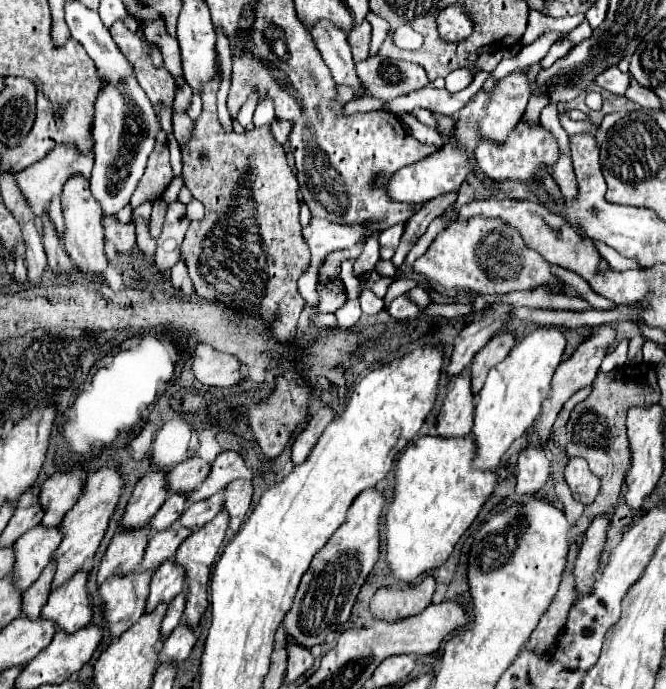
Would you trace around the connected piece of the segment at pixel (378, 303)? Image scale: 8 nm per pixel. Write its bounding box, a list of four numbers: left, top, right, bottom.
[359,289,384,315]

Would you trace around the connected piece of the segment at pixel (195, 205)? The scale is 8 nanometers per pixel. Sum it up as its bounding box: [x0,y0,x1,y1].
[186,199,204,220]

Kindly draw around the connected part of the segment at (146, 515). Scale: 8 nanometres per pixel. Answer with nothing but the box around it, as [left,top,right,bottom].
[120,471,168,527]

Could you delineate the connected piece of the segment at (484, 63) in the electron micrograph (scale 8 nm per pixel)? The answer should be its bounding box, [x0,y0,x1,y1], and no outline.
[475,52,503,72]

